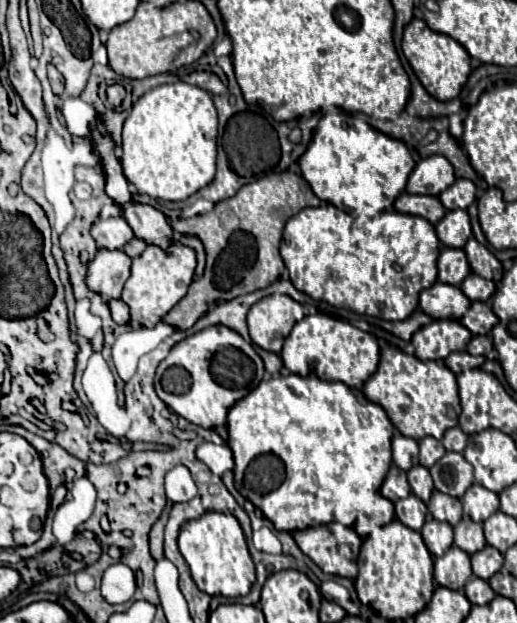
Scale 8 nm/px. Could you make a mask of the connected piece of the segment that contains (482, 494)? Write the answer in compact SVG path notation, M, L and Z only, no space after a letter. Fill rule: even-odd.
M472 483L468 487L468 491L462 497L462 505L464 505L464 513L476 521L482 523L486 521L492 513L498 511L500 501L498 501L498 493L488 491L486 487L482 487L480 483Z

